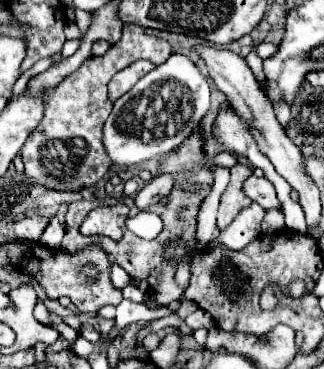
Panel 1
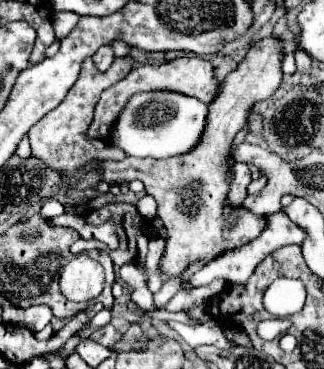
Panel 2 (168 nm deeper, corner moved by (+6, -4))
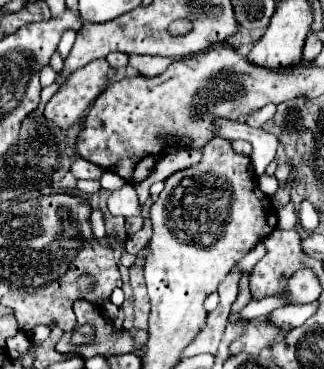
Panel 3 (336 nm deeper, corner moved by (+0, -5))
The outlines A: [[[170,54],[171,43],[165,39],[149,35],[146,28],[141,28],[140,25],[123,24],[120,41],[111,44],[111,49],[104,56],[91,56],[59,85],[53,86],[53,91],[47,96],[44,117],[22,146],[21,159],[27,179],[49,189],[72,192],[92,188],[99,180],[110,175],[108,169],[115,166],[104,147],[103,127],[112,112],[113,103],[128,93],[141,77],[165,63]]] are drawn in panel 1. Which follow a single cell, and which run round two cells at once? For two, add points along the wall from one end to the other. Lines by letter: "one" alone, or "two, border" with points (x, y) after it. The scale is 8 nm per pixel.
A: two, border (157, 65), (151, 60), (139, 58), (122, 68), (106, 85), (107, 98), (112, 103)

